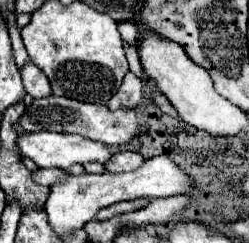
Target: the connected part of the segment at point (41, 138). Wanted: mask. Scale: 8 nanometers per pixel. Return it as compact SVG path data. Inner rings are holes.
M23 133L17 139L19 153L27 159L31 159L37 167L57 167L57 169L69 169L73 163L89 163L99 161L107 163L111 153L103 143L85 139L81 135L69 135L69 133Z

